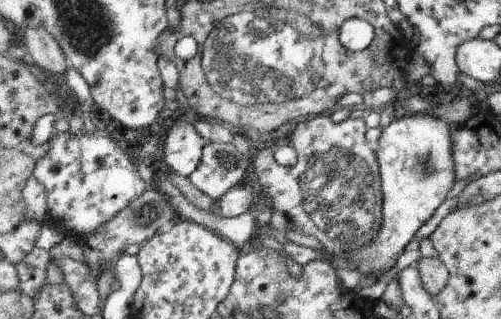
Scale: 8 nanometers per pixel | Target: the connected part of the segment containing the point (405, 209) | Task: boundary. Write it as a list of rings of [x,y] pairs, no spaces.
[[[428,111],[416,114],[401,112],[390,125],[381,127],[376,145],[367,139],[367,145],[378,160],[377,167],[380,167],[382,229],[369,246],[352,252],[347,258],[328,254],[332,261],[327,261],[333,267],[338,265],[378,279],[395,265],[419,228],[446,201],[456,182],[452,142],[452,129],[455,126],[435,115],[429,115]]]

